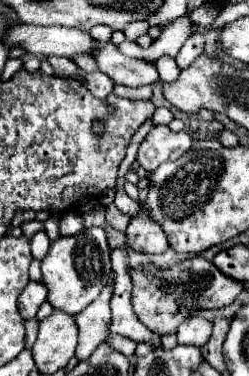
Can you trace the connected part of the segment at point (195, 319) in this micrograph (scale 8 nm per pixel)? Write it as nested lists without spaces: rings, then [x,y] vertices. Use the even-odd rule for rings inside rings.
[[[192,315],[188,317],[180,327],[178,327],[178,343],[180,345],[196,345],[196,347],[202,347],[208,343],[212,335],[212,323],[198,317],[198,315]]]

